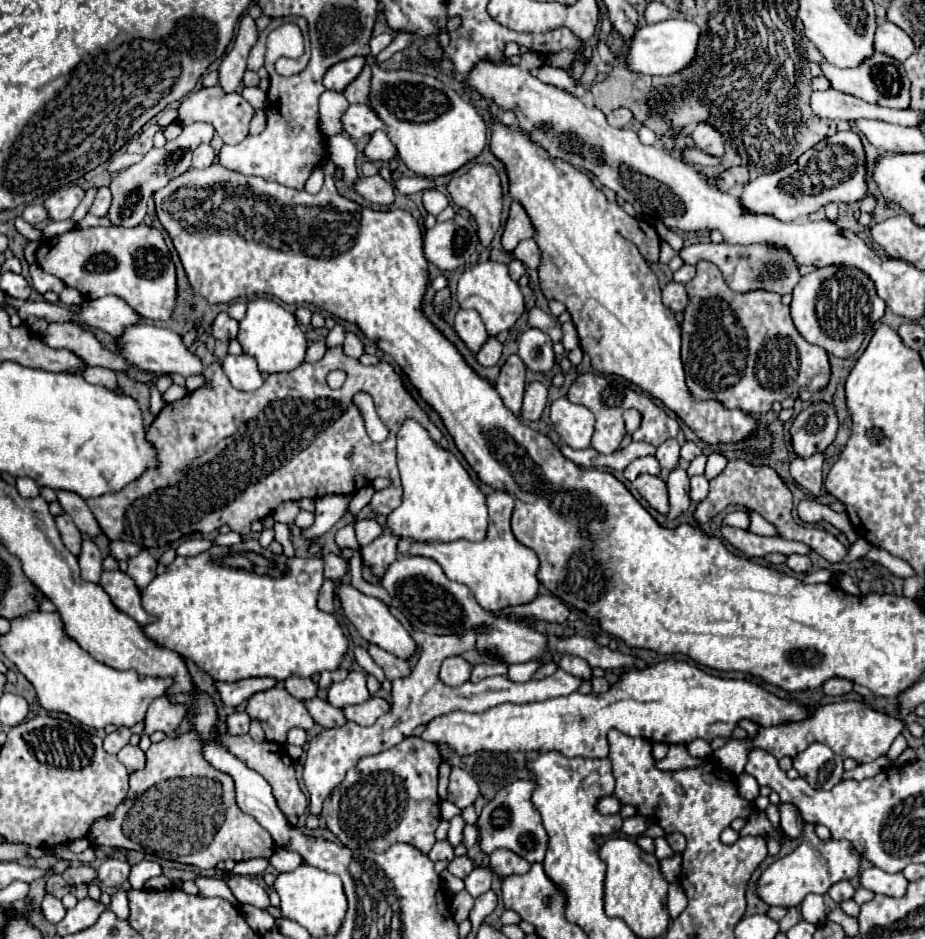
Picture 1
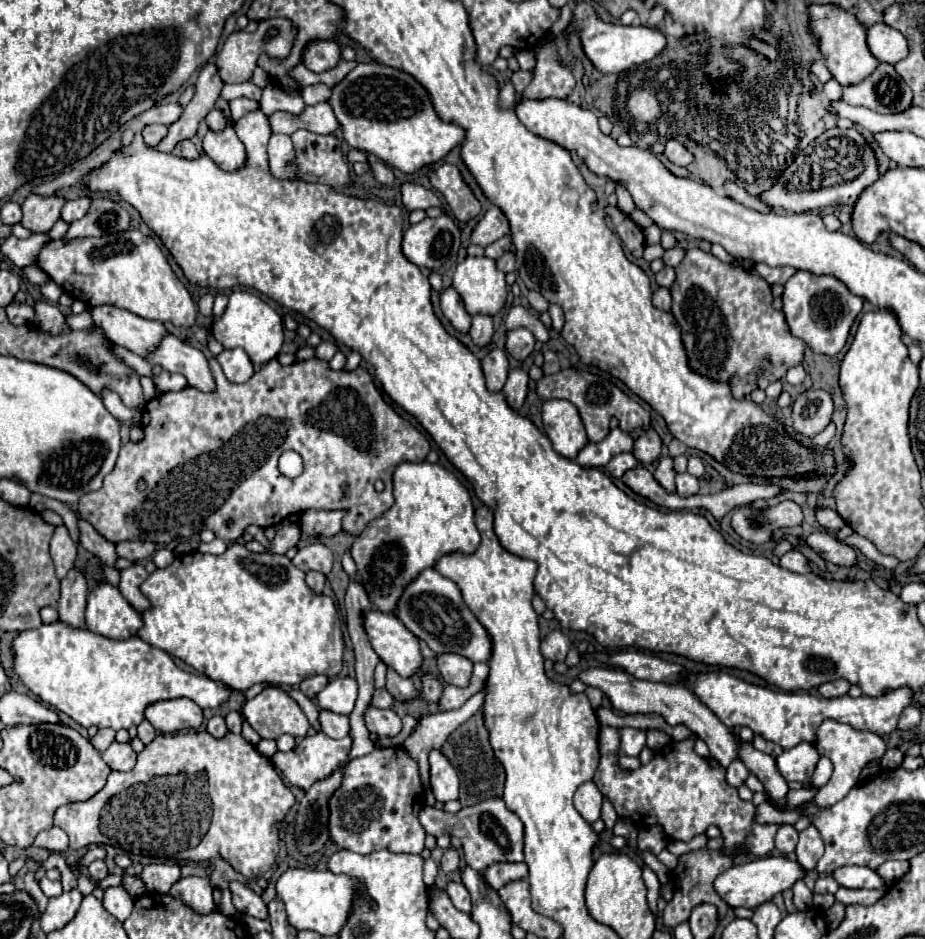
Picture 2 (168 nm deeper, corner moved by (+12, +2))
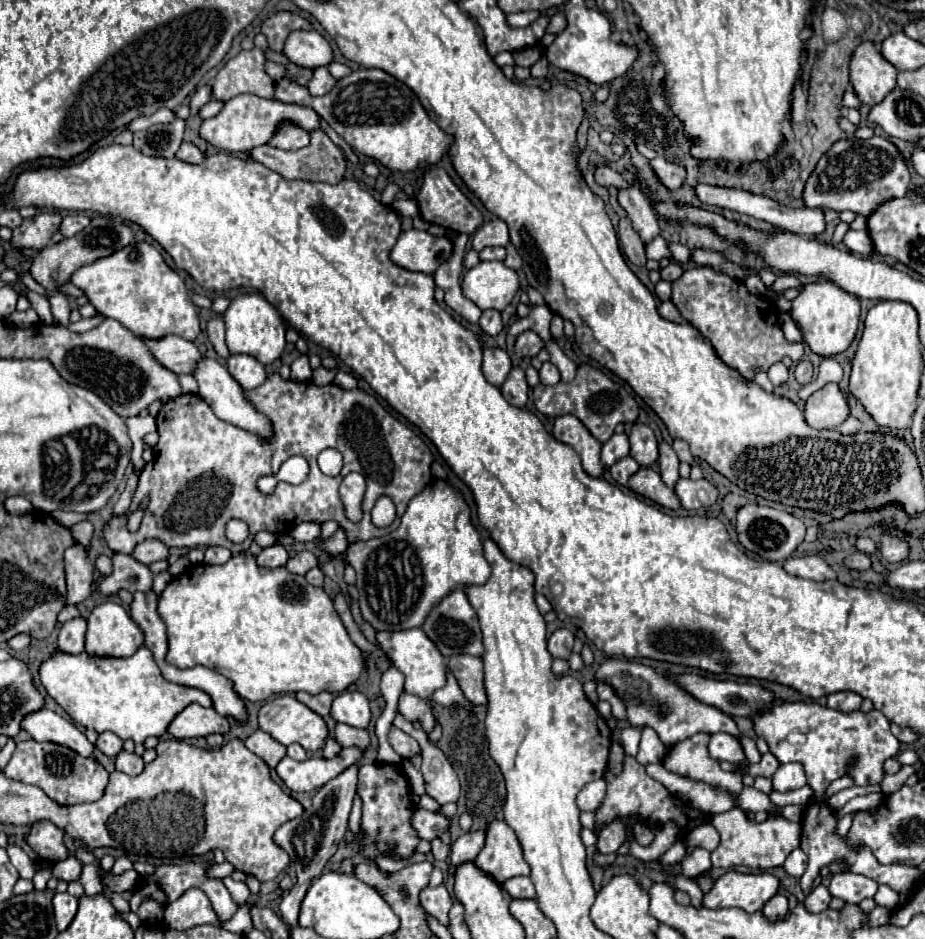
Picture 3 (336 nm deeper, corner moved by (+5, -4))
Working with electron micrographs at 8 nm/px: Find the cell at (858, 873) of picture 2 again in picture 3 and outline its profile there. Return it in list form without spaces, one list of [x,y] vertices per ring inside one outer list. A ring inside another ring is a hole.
[[[841,872],[831,878],[829,892],[837,898],[843,898],[847,904],[859,904],[865,898],[873,898],[877,884],[871,878],[859,876],[855,872]]]

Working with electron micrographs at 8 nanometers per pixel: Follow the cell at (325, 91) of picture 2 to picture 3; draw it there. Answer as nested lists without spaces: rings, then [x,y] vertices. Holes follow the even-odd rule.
[[[317,68],[317,70],[313,70],[313,78],[307,88],[313,96],[323,96],[323,94],[329,94],[335,84],[337,84],[337,80],[329,74],[327,68]]]

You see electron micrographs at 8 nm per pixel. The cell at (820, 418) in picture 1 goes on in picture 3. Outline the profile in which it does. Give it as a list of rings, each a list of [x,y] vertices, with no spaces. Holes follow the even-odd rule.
[[[825,384],[809,396],[803,414],[811,428],[835,430],[849,416],[849,406],[837,384]]]

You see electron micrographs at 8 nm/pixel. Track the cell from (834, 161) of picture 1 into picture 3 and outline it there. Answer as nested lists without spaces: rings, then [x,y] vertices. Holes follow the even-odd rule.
[[[873,136],[869,140],[837,140],[829,152],[821,156],[815,170],[805,182],[803,204],[807,208],[825,210],[851,210],[861,216],[869,216],[875,206],[905,196],[909,190],[909,168],[899,150],[885,138]]]

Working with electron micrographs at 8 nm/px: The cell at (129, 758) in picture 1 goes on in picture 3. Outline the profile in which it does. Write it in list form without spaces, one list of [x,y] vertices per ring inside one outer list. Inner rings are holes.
[[[121,750],[121,752],[115,756],[115,768],[117,768],[119,772],[129,774],[129,776],[141,774],[141,772],[143,772],[143,766],[145,766],[143,758],[137,756],[135,752],[125,752],[125,750]]]

